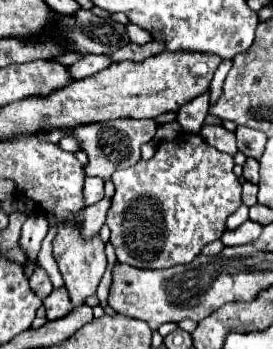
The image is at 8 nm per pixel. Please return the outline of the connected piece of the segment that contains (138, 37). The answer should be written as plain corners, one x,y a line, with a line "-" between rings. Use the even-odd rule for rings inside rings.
127,24
127,34
129,34
131,42
135,42
135,44
145,44
145,42
151,40
151,36
147,36
147,34
145,34
139,26
135,26
135,24

